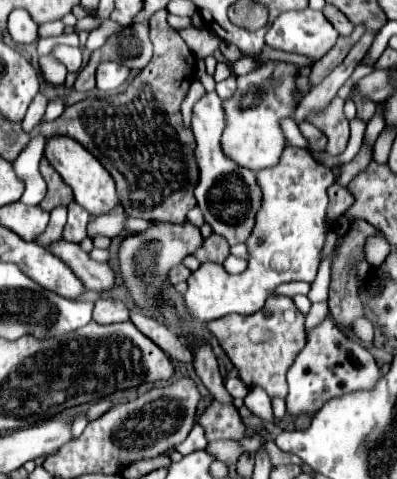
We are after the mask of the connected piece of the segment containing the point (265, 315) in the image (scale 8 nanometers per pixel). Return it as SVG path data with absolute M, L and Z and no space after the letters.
M271 297L263 309L247 317L227 315L209 321L207 331L219 339L223 351L239 371L239 379L247 387L261 387L269 397L287 397L285 375L305 345L305 315L295 307L291 297Z

